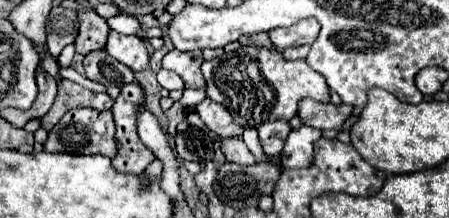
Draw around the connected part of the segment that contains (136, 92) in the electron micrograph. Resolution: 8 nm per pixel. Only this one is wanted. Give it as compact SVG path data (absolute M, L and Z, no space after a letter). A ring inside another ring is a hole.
M132 82L120 90L120 96L112 106L116 122L116 146L118 146L118 154L112 160L112 166L118 172L142 174L146 166L156 160L154 152L148 146L144 146L144 142L138 136L136 122L140 106L144 102L146 102L144 88L138 82Z

